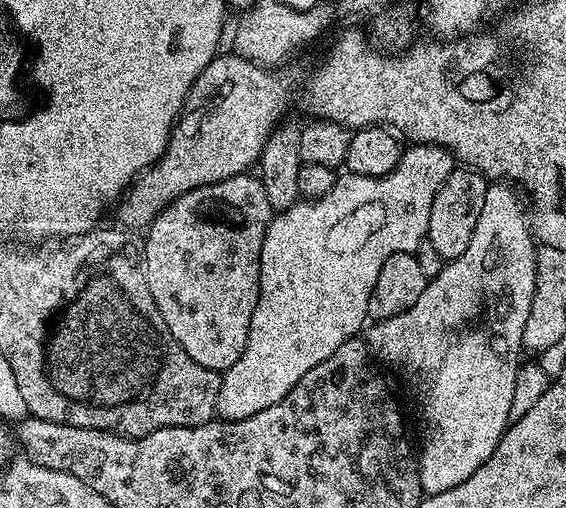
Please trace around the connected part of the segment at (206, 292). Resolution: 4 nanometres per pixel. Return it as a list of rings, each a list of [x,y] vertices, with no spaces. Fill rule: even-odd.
[[[246,172],[239,176],[231,176],[231,180],[223,180],[219,184],[200,186],[176,198],[170,206],[163,208],[163,212],[159,212],[157,219],[147,227],[147,233],[144,235],[144,237],[146,236],[145,242],[143,238],[143,265],[147,276],[147,288],[151,288],[155,308],[159,308],[159,316],[163,316],[163,324],[167,324],[171,336],[175,336],[175,340],[181,345],[183,352],[187,352],[187,356],[191,356],[191,360],[195,360],[195,364],[203,364],[203,368],[208,370],[224,372],[231,368],[231,364],[235,364],[235,360],[239,360],[239,356],[243,356],[243,348],[247,344],[247,336],[251,328],[251,316],[255,312],[255,304],[261,295],[259,268],[261,267],[263,240],[269,223],[273,221],[274,217],[275,211],[267,200],[267,192],[263,192],[260,177]]]

